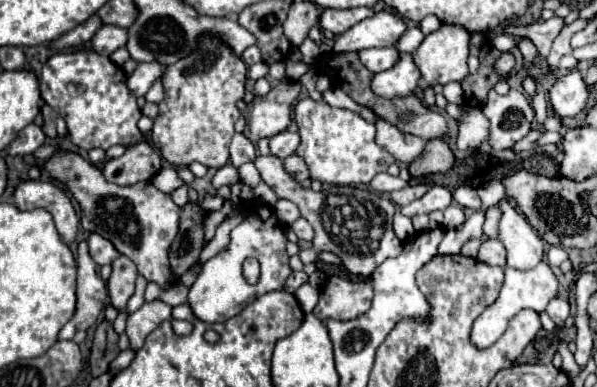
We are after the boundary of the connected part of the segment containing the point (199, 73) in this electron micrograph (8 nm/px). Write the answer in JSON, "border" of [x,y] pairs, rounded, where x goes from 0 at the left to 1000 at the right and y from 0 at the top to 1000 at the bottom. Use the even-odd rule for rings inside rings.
{"border":[[[340,98],[327,140],[303,150],[300,160],[293,160],[293,171],[283,171],[276,181],[273,191],[276,258],[266,269],[266,300],[260,305],[260,320],[253,336],[253,367],[283,424],[290,424],[293,434],[313,434],[320,419],[337,419],[350,434],[353,429],[370,434],[380,424],[384,372],[394,346],[390,331],[404,300],[394,264],[404,258],[410,243],[410,191],[414,191],[414,176],[407,155],[387,140],[387,129],[380,129],[380,119],[367,109],[367,98]]]}

